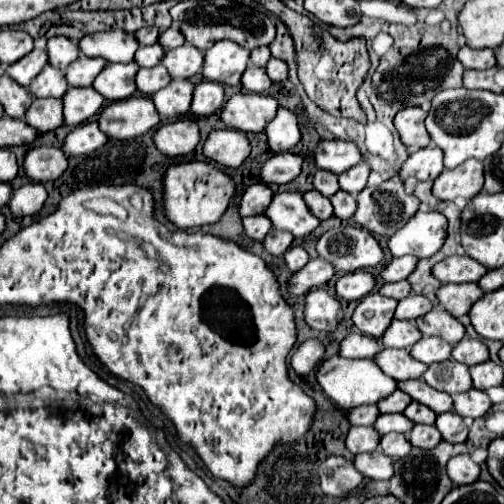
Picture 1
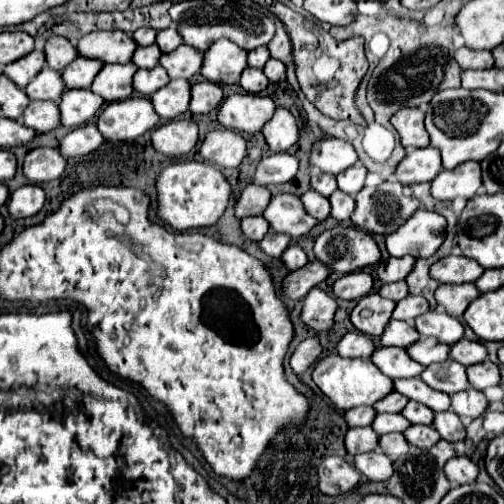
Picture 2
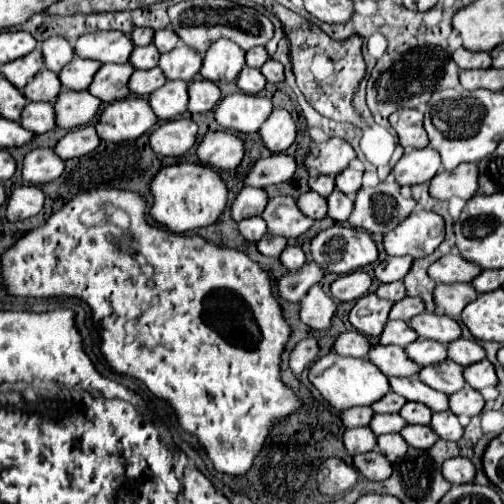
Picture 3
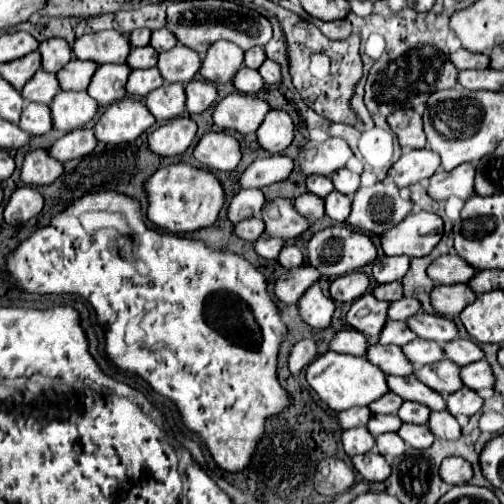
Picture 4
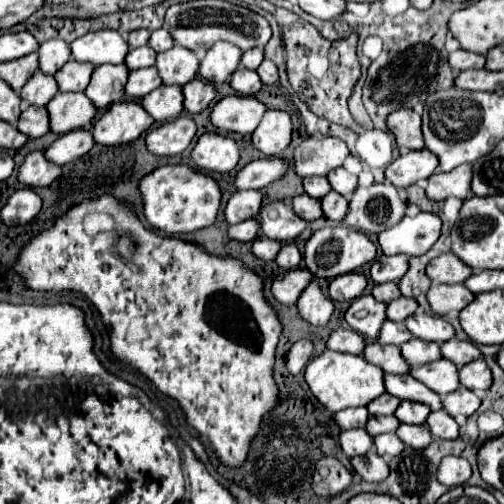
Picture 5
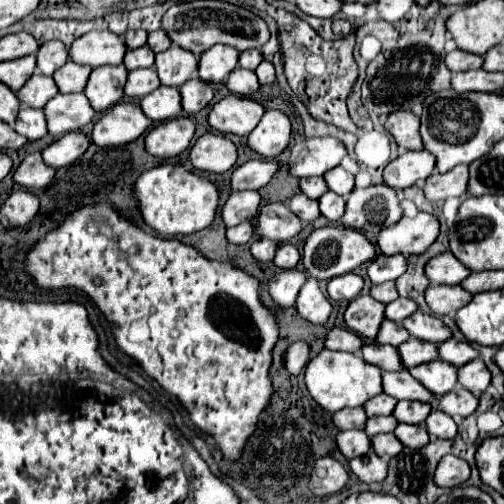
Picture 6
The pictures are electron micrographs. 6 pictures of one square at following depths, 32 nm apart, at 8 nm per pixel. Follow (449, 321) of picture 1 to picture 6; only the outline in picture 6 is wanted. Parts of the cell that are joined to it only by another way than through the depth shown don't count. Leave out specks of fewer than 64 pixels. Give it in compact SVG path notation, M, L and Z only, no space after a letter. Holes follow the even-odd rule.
M416 310L412 316L404 320L404 328L410 332L410 336L426 342L434 342L434 344L440 344L452 338L452 330L442 322L442 318L434 314L424 314L420 310Z

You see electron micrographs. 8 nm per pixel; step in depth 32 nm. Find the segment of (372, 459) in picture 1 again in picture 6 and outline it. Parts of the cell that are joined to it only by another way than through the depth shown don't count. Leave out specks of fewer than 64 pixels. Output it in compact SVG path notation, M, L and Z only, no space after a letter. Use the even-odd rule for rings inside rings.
M370 450L368 454L350 460L350 472L356 474L362 482L380 482L388 474L388 464Z

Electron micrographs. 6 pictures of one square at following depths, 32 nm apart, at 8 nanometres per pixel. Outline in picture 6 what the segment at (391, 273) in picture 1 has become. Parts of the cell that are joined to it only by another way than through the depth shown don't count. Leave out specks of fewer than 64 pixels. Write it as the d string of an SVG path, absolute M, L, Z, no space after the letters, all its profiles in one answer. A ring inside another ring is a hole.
M394 254L394 256L376 256L368 266L368 276L374 284L382 284L388 280L398 280L406 272L406 256Z

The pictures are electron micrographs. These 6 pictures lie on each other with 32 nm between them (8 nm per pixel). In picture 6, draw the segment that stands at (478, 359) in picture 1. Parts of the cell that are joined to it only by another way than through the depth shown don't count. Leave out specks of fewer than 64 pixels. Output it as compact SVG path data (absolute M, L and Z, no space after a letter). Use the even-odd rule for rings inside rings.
M454 338L438 344L438 354L440 354L440 360L446 360L446 362L454 364L456 368L468 364L468 360L478 358L478 352L470 342L466 342L466 340L460 342Z

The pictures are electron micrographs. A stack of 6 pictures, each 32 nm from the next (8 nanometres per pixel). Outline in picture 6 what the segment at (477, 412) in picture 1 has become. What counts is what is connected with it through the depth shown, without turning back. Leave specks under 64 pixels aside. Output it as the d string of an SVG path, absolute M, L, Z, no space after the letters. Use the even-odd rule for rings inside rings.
M460 384L452 390L452 392L448 392L448 394L444 394L442 398L440 398L440 408L446 412L446 414L450 414L450 416L456 416L456 414L460 414L460 416L470 416L476 408L478 408L478 398L472 394L472 392L468 392L466 388L462 388Z

